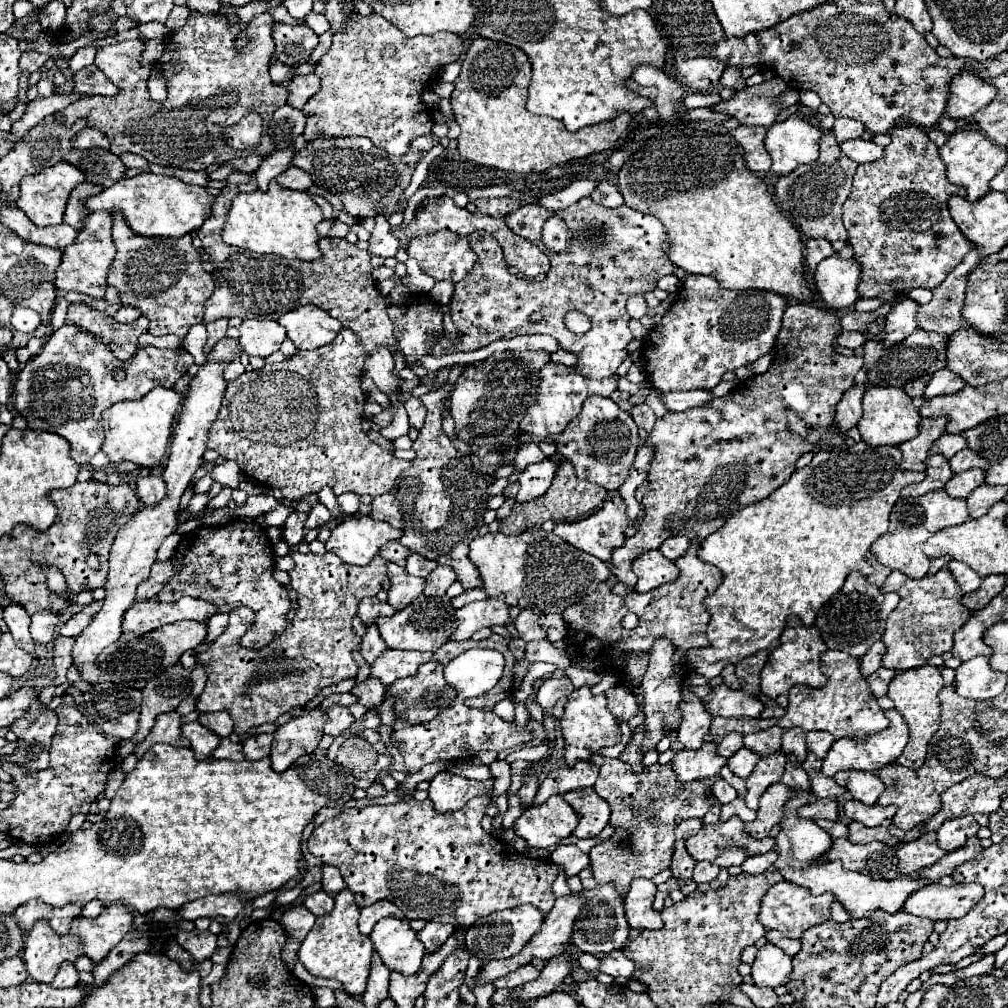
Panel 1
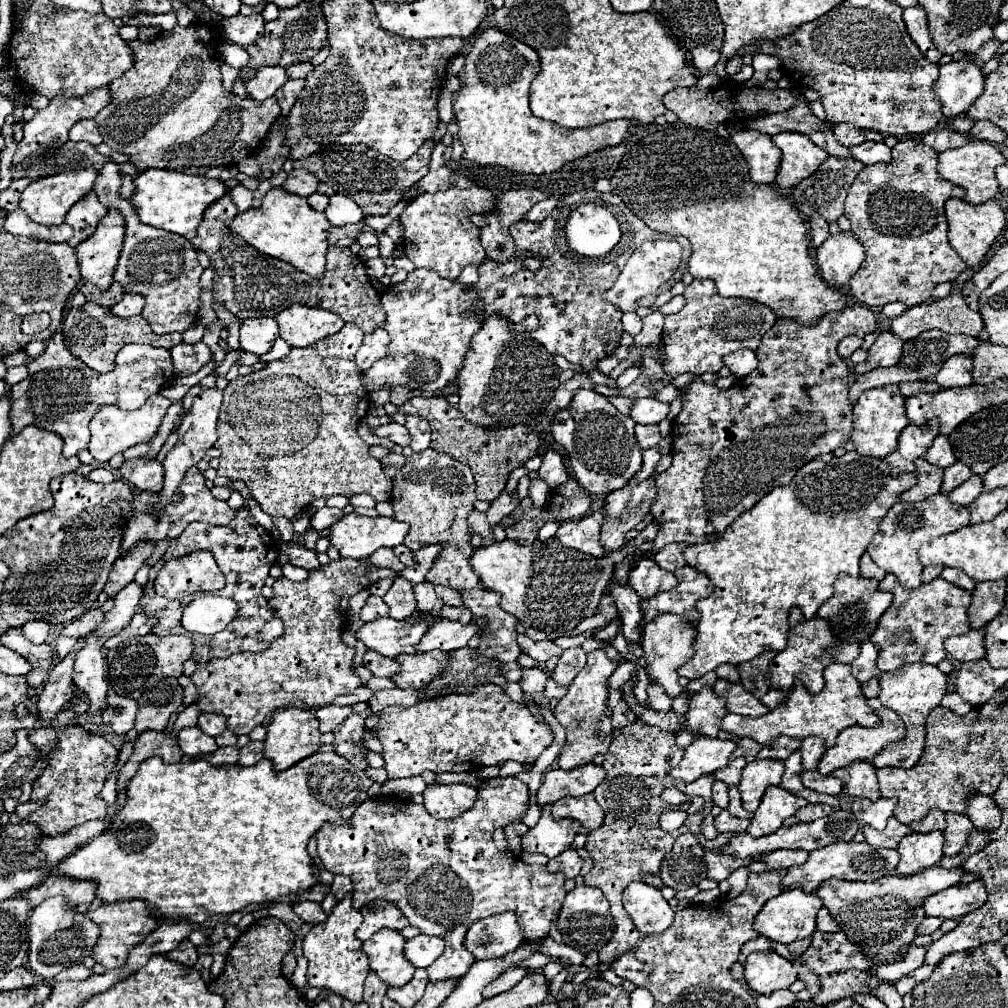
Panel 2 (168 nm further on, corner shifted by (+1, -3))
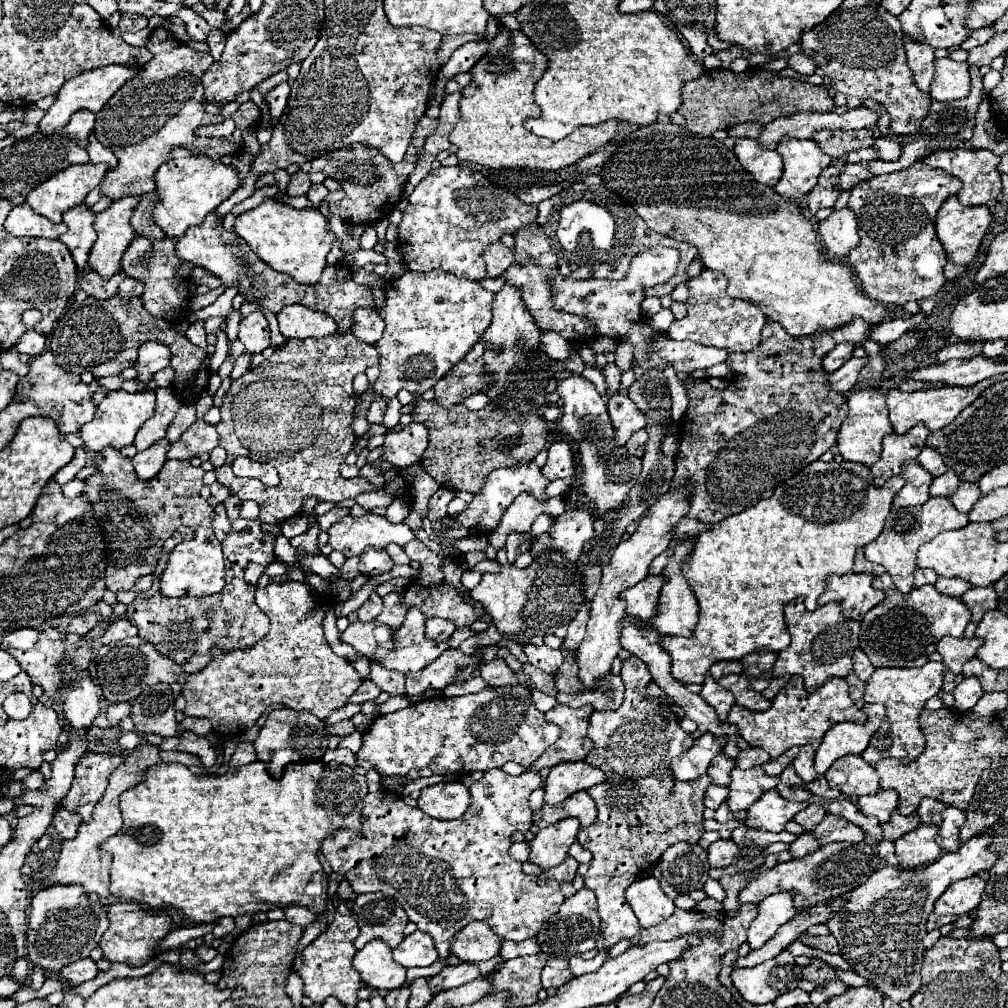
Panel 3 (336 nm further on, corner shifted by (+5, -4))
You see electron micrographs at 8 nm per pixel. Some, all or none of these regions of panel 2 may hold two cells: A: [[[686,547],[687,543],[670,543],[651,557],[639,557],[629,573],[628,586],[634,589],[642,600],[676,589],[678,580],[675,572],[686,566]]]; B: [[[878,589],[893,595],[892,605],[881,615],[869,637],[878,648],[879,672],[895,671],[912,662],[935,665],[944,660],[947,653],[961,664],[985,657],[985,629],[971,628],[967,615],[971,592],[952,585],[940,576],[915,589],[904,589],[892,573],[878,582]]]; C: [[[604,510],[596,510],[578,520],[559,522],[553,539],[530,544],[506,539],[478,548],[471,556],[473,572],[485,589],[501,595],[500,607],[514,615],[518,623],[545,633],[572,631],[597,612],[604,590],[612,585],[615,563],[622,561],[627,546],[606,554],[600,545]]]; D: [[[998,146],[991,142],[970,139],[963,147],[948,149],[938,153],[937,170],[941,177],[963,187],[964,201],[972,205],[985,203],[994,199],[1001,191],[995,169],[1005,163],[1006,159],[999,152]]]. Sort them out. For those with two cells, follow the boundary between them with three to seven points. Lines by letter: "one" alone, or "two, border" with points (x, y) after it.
A: two, border (651, 556), (659, 566), (674, 573)
B: two, border (972, 628), (962, 634), (949, 636), (943, 642), (944, 649), (947, 652)
C: two, border (554, 537), (565, 546), (582, 553), (598, 557), (606, 555)
D: one

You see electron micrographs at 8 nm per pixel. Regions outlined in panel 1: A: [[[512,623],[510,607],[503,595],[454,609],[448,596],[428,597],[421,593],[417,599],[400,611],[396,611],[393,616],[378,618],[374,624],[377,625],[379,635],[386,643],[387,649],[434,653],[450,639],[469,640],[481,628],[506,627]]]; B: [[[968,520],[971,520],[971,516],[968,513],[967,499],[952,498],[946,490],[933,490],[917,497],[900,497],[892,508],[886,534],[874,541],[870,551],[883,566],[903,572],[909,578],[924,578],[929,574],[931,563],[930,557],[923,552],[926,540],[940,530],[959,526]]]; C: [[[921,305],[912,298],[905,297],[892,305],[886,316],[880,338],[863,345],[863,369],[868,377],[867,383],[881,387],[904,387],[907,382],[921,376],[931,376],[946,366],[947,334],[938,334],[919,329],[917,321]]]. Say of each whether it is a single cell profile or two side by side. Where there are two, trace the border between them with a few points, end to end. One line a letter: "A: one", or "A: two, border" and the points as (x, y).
A: two, border (456, 609), (454, 613), (455, 626), (449, 636), (451, 638)
B: one
C: two, border (918, 329), (889, 346), (886, 346), (880, 338)

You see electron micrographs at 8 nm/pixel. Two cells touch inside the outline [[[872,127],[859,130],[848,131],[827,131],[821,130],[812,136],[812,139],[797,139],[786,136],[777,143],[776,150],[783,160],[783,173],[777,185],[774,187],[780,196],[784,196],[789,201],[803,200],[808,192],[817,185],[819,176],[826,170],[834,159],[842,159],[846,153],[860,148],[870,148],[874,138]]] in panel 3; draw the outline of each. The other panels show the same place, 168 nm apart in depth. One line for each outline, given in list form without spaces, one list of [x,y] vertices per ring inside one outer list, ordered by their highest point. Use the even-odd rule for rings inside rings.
[[[872,127],[848,131],[827,131],[821,130],[812,136],[821,151],[829,155],[831,159],[842,159],[846,153],[860,148],[870,148],[874,138]]]
[[[786,136],[774,148],[783,160],[783,173],[774,187],[789,201],[803,200],[817,185],[819,176],[833,159],[821,151],[815,140]]]

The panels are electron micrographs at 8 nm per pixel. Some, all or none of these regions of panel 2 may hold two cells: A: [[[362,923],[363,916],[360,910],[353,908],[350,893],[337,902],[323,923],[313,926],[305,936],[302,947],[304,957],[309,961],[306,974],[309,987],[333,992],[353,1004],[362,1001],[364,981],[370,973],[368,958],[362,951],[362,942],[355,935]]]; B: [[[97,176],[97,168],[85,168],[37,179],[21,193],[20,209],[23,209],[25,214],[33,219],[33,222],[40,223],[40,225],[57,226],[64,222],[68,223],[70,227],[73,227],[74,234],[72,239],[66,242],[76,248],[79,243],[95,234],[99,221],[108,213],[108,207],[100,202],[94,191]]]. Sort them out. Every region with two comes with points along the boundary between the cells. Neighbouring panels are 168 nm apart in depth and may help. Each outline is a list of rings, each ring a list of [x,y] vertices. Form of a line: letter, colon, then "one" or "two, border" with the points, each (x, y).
A: one
B: two, border (93, 190), (89, 191), (64, 215), (64, 221)

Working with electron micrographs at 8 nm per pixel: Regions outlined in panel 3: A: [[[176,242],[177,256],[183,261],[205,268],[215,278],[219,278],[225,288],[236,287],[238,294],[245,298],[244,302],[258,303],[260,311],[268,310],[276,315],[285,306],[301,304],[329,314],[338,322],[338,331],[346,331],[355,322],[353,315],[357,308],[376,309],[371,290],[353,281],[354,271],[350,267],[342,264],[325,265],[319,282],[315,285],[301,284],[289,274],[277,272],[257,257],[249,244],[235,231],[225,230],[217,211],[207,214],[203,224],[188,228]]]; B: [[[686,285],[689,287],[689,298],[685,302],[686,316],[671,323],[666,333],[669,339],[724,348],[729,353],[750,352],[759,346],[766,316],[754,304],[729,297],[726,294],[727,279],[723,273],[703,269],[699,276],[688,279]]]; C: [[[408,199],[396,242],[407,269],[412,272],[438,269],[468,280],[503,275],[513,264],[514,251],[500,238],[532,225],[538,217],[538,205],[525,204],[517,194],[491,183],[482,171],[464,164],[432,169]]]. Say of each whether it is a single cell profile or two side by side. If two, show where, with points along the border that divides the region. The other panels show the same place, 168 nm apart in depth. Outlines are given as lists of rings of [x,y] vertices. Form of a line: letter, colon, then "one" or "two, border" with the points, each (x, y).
A: one
B: one
C: two, border (499, 241), (492, 241), (482, 251), (481, 256), (488, 277)

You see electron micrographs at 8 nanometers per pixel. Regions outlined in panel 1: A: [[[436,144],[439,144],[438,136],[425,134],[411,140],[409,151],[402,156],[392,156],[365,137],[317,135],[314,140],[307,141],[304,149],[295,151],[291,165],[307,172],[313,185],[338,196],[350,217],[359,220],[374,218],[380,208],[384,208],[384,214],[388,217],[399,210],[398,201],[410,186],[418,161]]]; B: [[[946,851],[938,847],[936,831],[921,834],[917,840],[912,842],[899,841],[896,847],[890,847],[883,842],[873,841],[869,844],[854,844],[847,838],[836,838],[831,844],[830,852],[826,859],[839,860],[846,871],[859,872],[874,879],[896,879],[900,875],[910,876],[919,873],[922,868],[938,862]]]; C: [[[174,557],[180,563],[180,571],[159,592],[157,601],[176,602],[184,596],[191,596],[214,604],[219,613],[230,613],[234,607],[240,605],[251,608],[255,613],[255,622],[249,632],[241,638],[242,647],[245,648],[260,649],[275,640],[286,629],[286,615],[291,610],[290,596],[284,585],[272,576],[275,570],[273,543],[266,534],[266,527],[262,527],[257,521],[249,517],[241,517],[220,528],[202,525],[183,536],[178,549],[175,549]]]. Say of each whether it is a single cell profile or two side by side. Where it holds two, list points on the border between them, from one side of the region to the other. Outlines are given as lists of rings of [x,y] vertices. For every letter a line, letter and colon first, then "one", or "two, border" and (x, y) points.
A: one
B: two, border (895, 847), (897, 867), (900, 874)
C: one

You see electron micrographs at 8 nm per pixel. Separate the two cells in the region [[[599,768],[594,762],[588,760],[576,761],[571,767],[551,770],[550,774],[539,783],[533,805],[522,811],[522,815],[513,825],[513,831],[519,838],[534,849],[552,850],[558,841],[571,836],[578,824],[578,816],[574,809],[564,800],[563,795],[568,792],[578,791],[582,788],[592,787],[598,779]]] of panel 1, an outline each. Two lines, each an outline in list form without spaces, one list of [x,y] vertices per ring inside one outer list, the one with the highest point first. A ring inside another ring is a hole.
[[[579,760],[574,766],[551,770],[539,783],[533,805],[542,806],[551,796],[592,787],[598,779],[598,773],[598,766],[590,760]]]
[[[555,795],[542,806],[530,805],[522,811],[513,831],[528,847],[552,850],[558,841],[572,835],[578,822],[576,812],[563,795]]]

